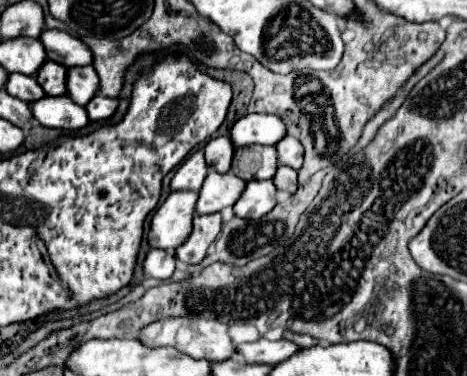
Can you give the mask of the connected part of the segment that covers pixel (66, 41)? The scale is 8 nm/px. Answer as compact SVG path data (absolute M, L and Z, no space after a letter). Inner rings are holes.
M44 29L40 35L40 41L48 53L48 59L64 67L82 67L82 65L92 63L92 55L88 47L66 31Z

